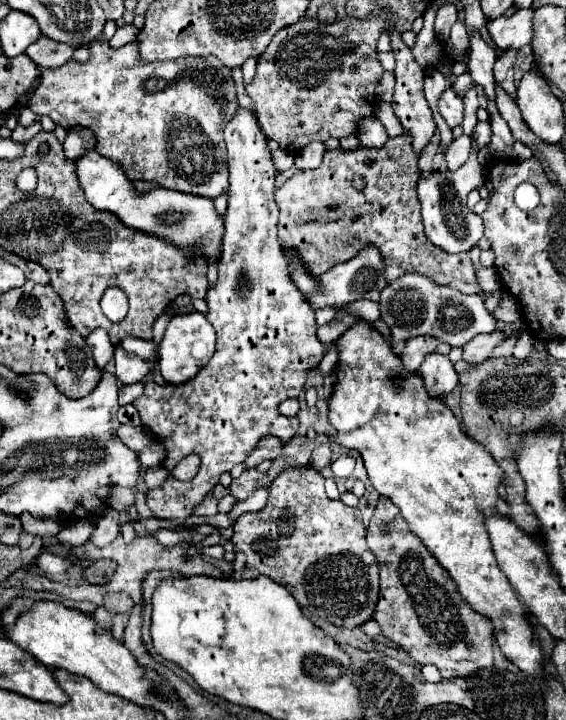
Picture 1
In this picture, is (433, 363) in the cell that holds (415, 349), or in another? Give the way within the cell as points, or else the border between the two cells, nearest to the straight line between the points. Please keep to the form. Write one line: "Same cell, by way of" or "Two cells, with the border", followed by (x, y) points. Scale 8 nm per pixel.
Two cells, with the border (418, 372), (419, 367), (422, 365), (423, 359), (429, 353), (437, 352), (441, 355), (448, 355)

